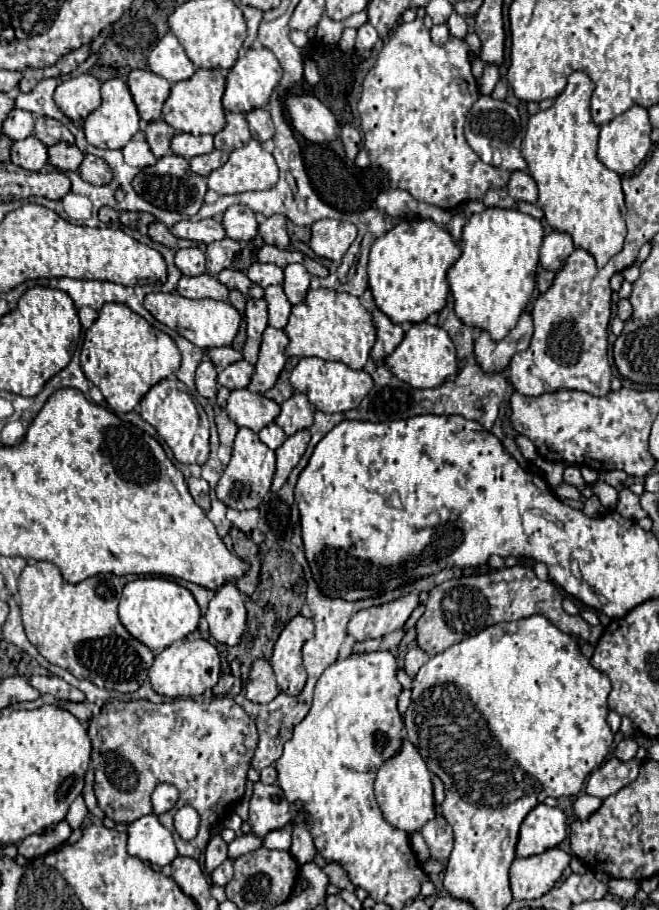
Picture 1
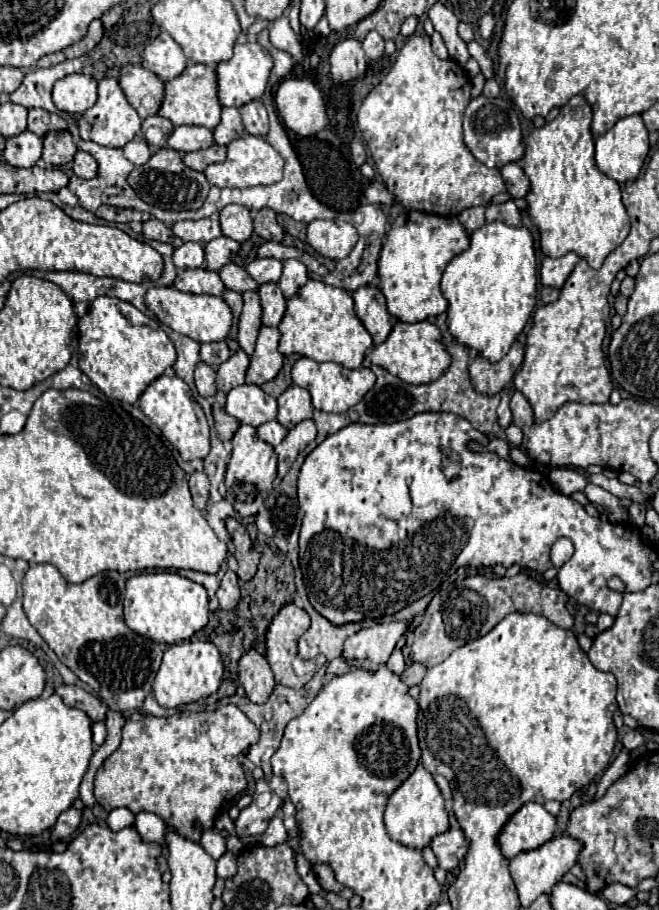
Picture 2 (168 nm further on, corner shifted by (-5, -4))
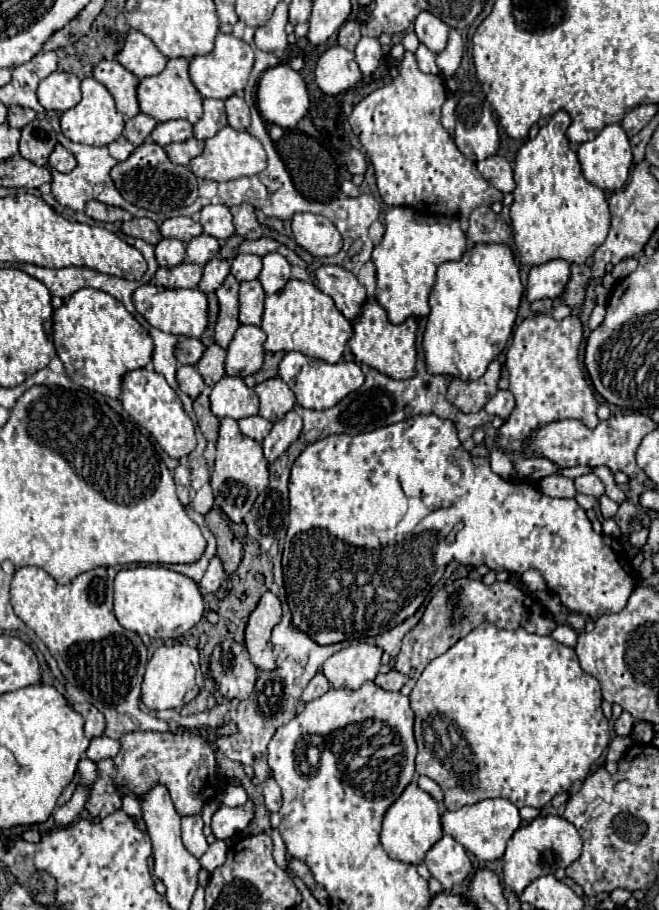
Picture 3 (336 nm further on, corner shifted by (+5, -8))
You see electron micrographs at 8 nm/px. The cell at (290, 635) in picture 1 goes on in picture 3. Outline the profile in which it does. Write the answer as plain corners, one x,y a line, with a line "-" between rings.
266,592
258,602
256,610
250,614
250,620
246,626
246,648
250,652
250,660
260,670
278,668
270,646
270,634
280,620
282,620
282,604
278,596
274,596
272,592

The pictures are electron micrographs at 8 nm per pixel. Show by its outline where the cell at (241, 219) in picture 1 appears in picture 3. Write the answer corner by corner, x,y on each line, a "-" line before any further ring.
222,204
204,206
200,212
200,224
206,234
210,234
218,240
228,240
234,234
232,212
228,206
222,206

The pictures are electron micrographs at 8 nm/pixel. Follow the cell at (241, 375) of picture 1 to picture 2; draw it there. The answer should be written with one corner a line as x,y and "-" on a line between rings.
244,350
234,352
216,370
216,386
218,386
218,390
228,392
228,390
232,390
232,386
244,384
246,368
248,368
248,354

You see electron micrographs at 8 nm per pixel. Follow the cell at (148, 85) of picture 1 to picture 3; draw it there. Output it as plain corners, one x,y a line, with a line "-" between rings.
102,60
96,68
94,68
94,78
98,82
102,82
108,92
112,94
112,98
116,100
118,110
126,116
126,118
134,118
134,114
138,114
138,78
128,72
118,60

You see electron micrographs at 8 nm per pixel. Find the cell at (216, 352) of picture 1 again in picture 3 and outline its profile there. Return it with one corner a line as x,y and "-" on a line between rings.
182,336
178,340
176,358
178,358
180,364
192,364
192,366
196,366
204,352
206,352
206,346
200,340
196,340
196,338
184,338

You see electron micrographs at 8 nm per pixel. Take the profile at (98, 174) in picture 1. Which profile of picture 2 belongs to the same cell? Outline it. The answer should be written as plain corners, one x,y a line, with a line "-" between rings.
78,150
78,152
74,154
72,170
74,170
74,174
80,176
80,178
94,178
94,176
96,176
96,170
98,170
98,164
96,164
96,160
94,160
88,152

